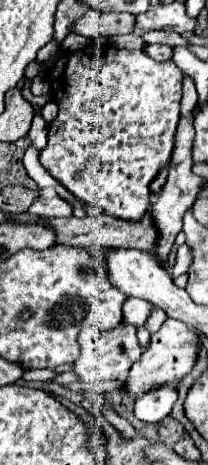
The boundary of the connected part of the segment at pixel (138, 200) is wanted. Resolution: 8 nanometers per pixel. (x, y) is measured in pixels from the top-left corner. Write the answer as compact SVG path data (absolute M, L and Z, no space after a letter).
M89 46L85 50L63 54L61 62L57 62L57 66L53 66L53 70L49 70L49 76L51 76L51 80L55 80L55 82L51 82L51 92L53 92L53 100L59 104L59 114L49 124L49 142L39 152L39 162L55 180L59 180L81 202L85 202L89 206L97 206L105 214L121 218L121 220L133 220L133 222L141 220L151 206L149 184L157 176L157 172L169 162L169 158L173 154L173 134L177 130L179 112L181 112L181 98L183 98L183 72L175 66L173 60L157 62L157 60L149 58L143 50L117 50L113 46L97 46L97 48Z

